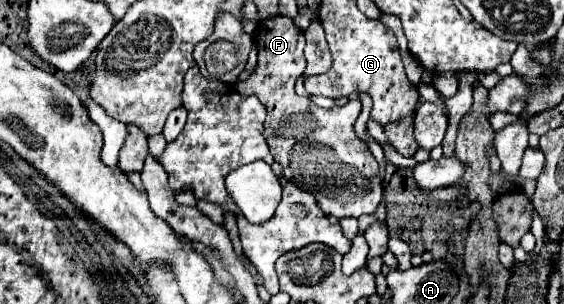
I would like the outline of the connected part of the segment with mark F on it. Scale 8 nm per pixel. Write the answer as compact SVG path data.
M272 16L266 20L260 20L254 34L252 34L256 48L258 48L258 66L250 74L248 80L236 82L234 88L240 94L254 94L260 98L260 102L266 106L268 116L266 116L266 140L272 150L274 160L282 166L282 174L286 180L294 182L298 188L310 192L318 206L324 210L328 216L336 218L358 218L362 214L372 214L380 206L382 200L382 180L378 176L378 162L368 150L368 146L354 134L354 120L360 114L360 102L352 100L340 108L320 108L316 104L310 104L310 100L298 96L294 92L296 78L300 72L306 68L306 58L304 58L304 32L294 24L292 18L288 16Z

